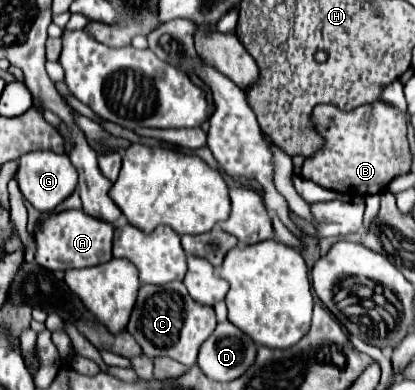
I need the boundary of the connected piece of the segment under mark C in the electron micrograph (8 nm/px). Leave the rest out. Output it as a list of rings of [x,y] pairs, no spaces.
[[[168,282],[164,286],[144,284],[138,292],[138,300],[128,322],[128,332],[142,346],[146,356],[150,358],[168,356],[186,366],[196,364],[198,348],[214,332],[214,328],[216,328],[214,308],[192,300],[182,282]]]

